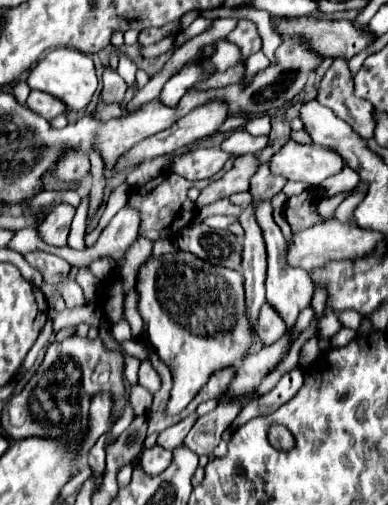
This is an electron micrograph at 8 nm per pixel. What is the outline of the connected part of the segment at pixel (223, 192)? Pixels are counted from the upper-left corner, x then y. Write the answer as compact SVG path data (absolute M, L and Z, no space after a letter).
M242 154L242 156L234 156L234 166L232 170L228 170L220 180L212 182L210 186L206 186L196 204L198 208L208 206L220 198L228 198L234 192L246 192L250 186L250 178L256 174L260 162L256 154Z

